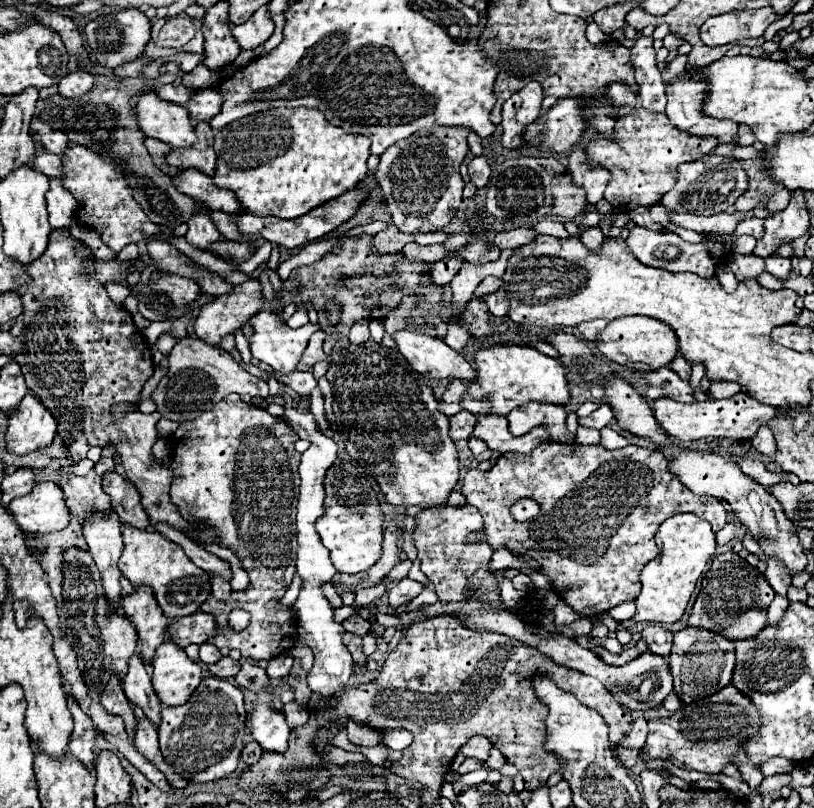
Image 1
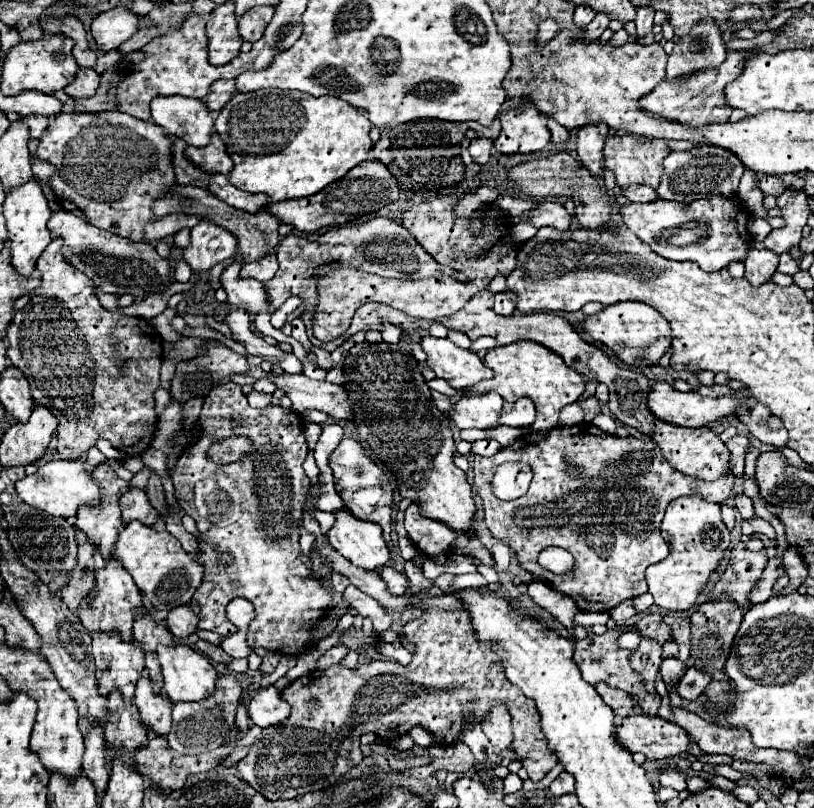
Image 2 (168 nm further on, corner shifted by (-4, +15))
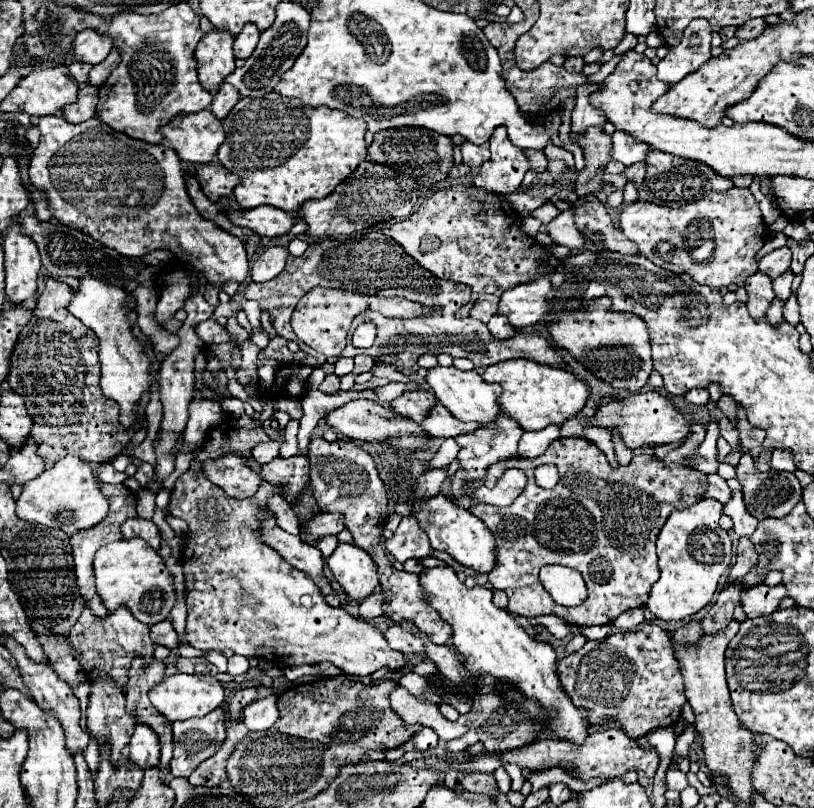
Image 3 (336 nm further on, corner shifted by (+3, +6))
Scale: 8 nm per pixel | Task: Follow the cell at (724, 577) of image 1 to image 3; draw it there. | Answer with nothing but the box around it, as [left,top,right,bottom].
[728,538,758,582]

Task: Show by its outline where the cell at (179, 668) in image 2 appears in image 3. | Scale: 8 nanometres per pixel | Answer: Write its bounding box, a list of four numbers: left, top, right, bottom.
[148,672,226,722]

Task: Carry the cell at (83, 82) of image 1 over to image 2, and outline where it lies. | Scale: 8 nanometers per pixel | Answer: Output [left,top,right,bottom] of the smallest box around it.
[65,69,99,99]

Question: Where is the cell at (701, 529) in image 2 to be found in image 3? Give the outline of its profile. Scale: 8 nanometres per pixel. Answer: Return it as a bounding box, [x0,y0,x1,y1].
[646,498,732,620]

